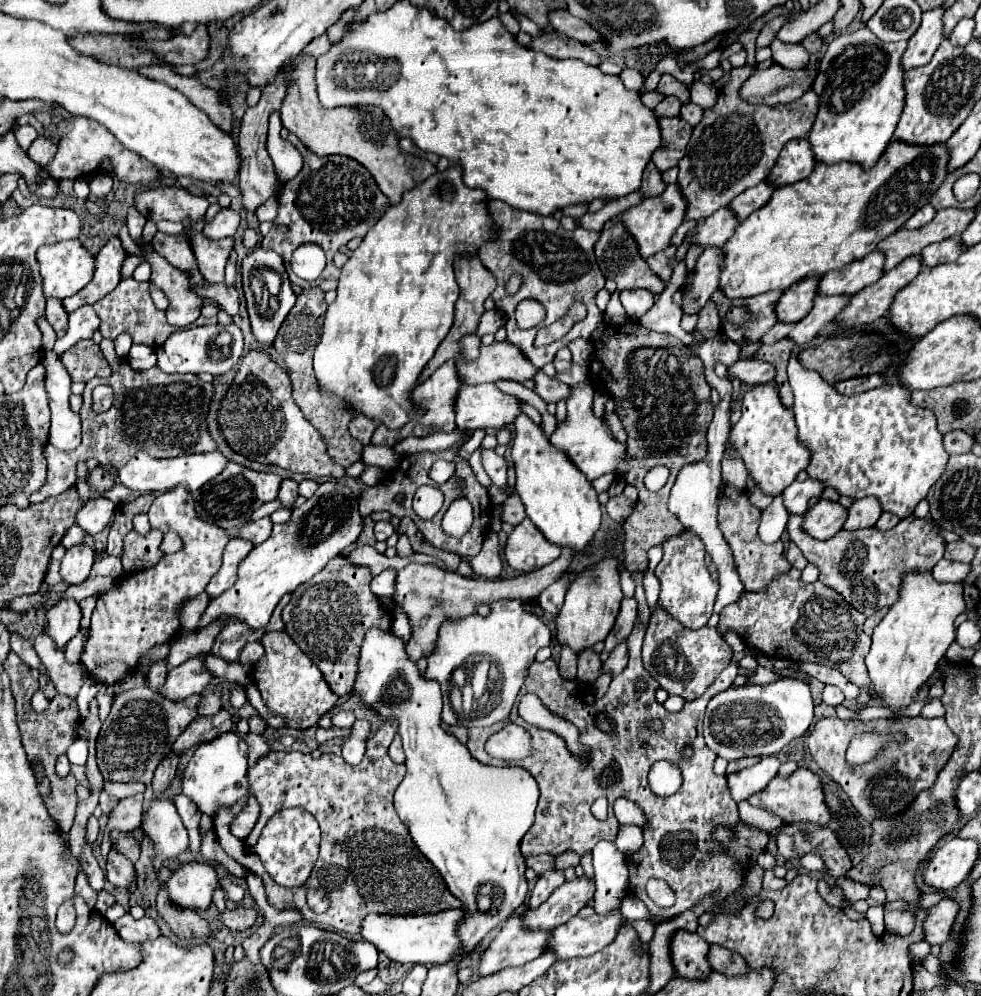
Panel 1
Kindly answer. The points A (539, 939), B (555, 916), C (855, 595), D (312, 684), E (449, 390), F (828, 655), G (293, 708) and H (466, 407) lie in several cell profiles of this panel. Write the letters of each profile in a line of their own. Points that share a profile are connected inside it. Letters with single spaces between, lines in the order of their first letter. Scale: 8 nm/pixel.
A
B
C
D G
E
F
H

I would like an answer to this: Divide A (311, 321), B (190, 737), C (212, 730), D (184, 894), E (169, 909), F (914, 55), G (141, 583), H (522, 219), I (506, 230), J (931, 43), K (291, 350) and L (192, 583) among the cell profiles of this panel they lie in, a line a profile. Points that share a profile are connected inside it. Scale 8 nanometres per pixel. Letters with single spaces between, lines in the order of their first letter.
A K
B C
D
E
F J
G L
H I

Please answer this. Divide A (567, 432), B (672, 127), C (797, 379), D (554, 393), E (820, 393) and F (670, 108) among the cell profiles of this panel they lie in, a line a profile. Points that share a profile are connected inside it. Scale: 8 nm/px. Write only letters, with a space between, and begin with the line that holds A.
A
B
C E
D
F

